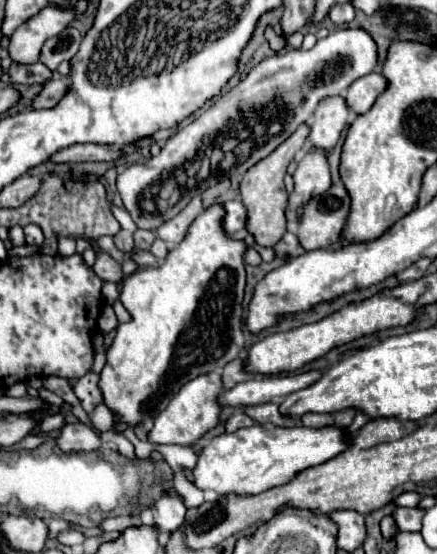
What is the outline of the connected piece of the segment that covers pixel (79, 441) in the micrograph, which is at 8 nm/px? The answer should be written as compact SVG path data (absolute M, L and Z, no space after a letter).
M83 423L65 425L59 439L57 439L57 445L65 453L69 453L69 451L95 451L101 445L101 437L89 425L83 425Z

